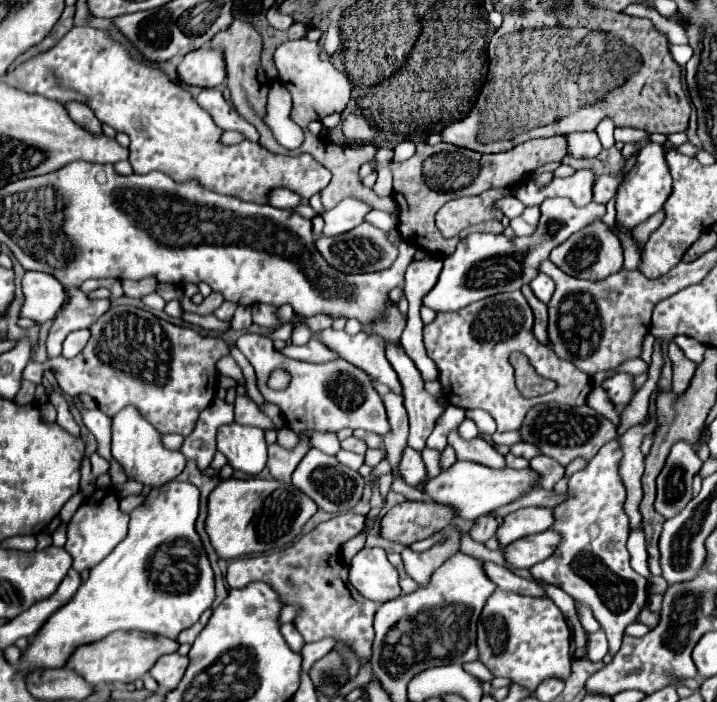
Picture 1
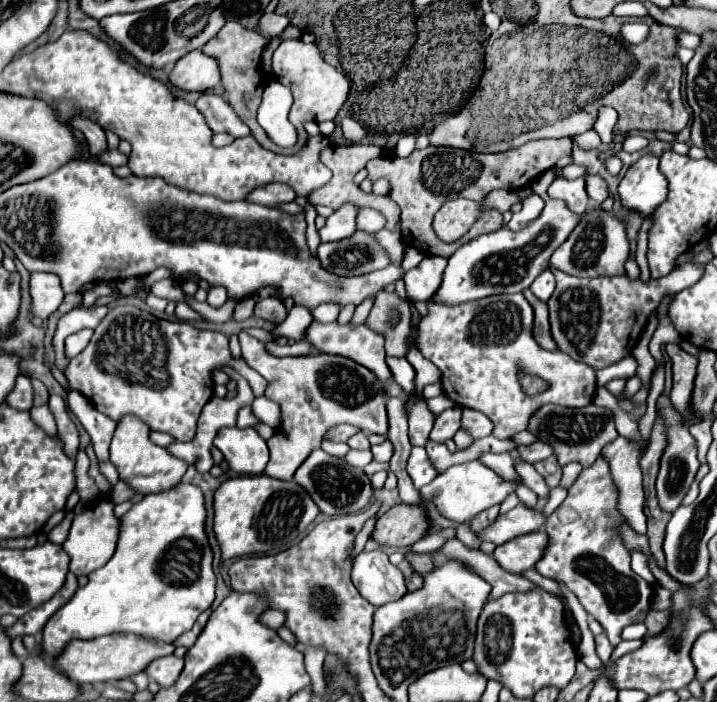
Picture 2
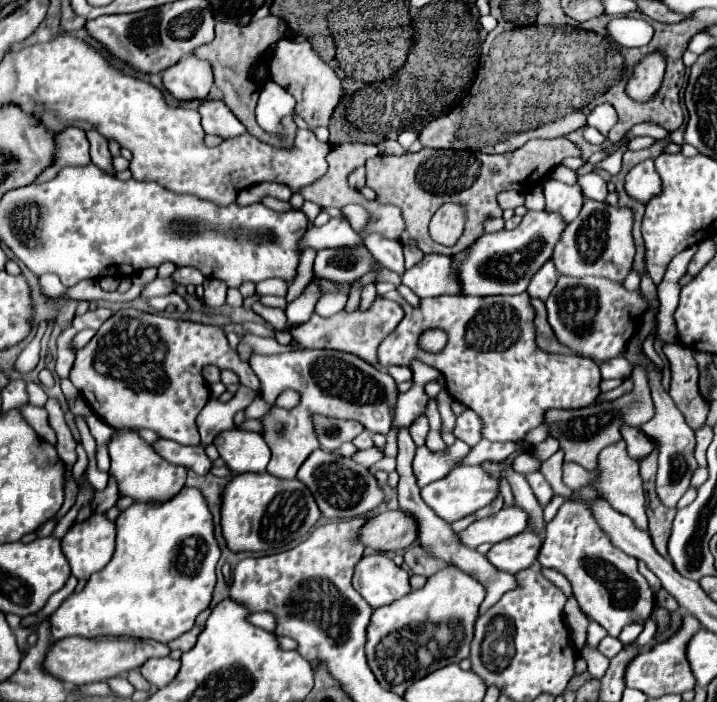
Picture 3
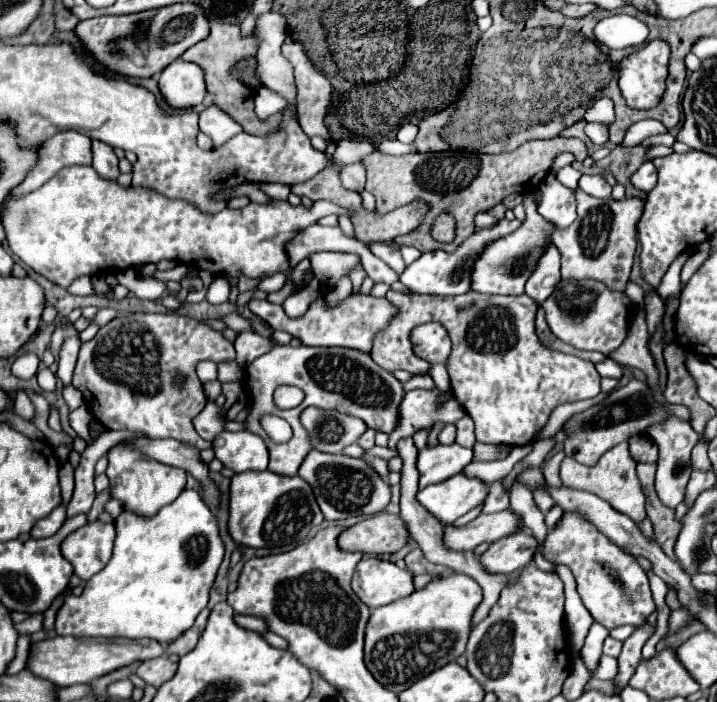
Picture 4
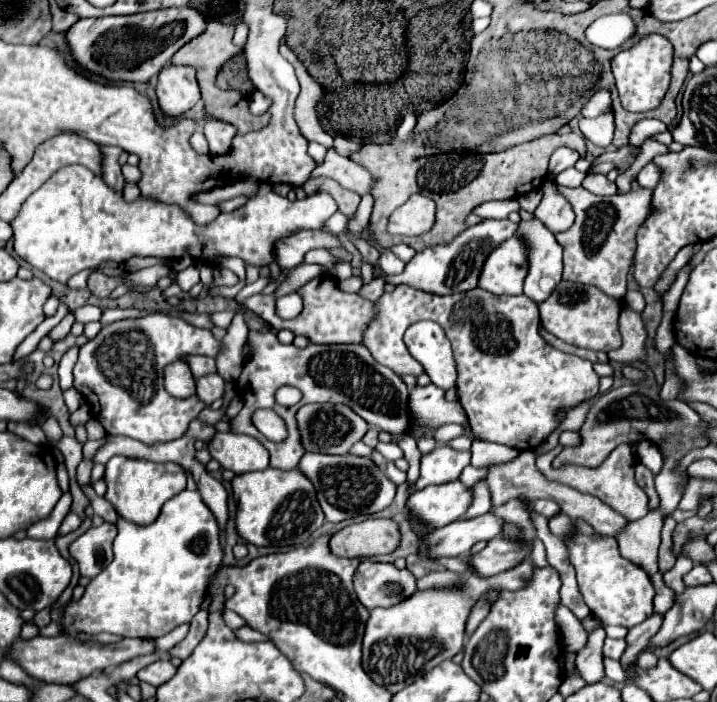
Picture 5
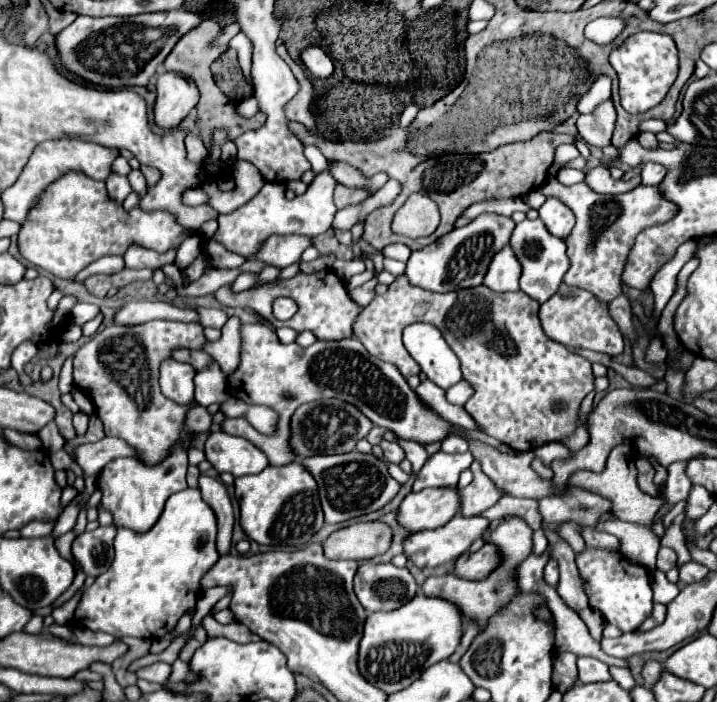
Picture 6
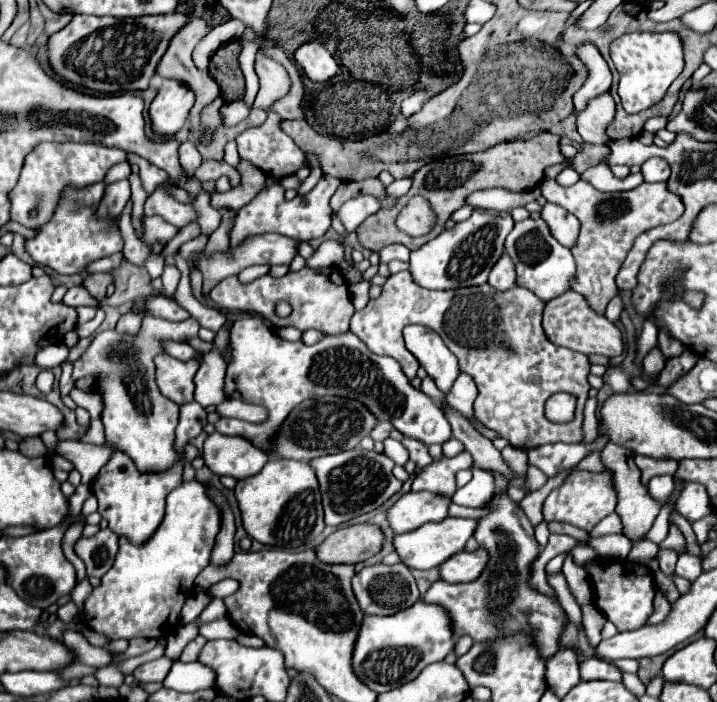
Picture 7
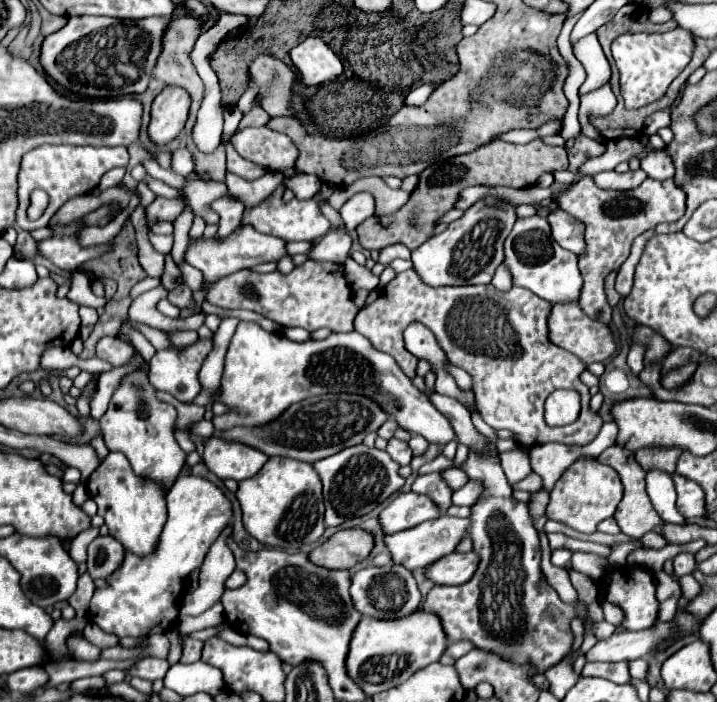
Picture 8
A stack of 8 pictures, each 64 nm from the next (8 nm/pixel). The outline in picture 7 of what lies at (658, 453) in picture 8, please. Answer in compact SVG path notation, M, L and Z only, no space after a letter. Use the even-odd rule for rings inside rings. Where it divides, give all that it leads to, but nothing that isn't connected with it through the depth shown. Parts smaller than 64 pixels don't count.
M636 456L636 466L642 470L642 482L646 484L656 474L672 474L678 468L676 460L652 460L650 456Z

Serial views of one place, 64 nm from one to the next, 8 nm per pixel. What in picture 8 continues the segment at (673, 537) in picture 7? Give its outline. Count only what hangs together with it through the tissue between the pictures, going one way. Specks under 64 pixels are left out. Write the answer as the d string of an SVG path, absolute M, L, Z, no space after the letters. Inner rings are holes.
M653 531L646 533L641 538L641 541L643 543L643 546L656 549L663 548L664 546L666 546L666 544L668 544L663 536L653 533Z

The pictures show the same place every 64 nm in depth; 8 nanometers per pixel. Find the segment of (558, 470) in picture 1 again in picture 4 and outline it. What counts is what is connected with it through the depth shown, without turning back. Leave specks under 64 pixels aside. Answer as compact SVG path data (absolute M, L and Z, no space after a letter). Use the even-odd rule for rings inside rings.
M558 452L556 456L552 456L552 458L544 464L544 468L542 468L544 478L546 478L546 482L548 482L550 486L562 486L562 484L560 484L560 478L558 478L560 462L562 462L562 452Z

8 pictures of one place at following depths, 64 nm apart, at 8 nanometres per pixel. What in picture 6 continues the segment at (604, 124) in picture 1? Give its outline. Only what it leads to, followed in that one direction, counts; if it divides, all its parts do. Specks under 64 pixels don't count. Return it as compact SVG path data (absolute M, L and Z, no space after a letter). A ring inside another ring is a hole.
M598 74L596 80L592 82L590 90L580 98L580 102L578 102L578 106L576 106L578 112L580 112L580 114L588 114L588 112L592 112L592 108L596 108L600 102L608 100L608 98L610 98L610 84L612 84L610 76Z

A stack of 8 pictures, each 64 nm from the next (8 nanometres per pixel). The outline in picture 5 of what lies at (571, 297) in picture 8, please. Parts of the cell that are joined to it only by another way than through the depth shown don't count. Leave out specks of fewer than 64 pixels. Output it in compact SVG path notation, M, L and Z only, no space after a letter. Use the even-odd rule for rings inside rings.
M538 220L520 222L516 234L528 248L528 276L524 278L524 294L534 302L544 302L562 280L562 250L554 234Z

